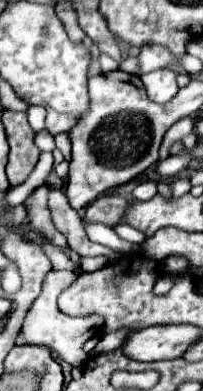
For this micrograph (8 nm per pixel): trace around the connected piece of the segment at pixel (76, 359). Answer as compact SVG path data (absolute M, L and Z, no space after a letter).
M50 271L44 279L44 285L42 285L42 293L38 295L38 299L32 303L26 319L24 319L24 327L16 339L18 345L24 345L24 343L30 343L30 345L44 345L48 347L50 351L54 351L60 359L64 359L66 363L70 363L72 367L82 367L84 361L88 359L88 353L84 351L84 343L90 339L90 337L96 337L100 327L104 323L94 323L94 321L100 321L100 317L70 317L70 315L64 315L60 309L58 309L58 295L68 289L74 281L76 281L76 273L74 271Z

